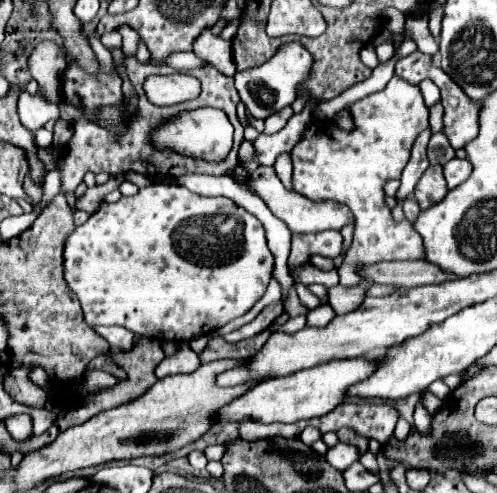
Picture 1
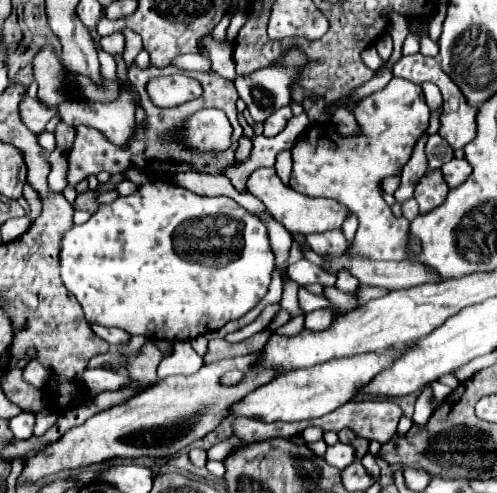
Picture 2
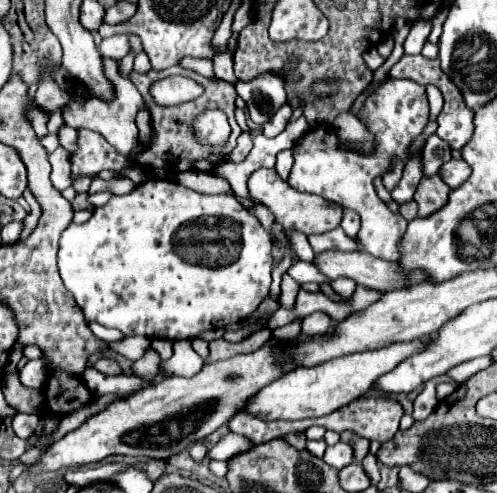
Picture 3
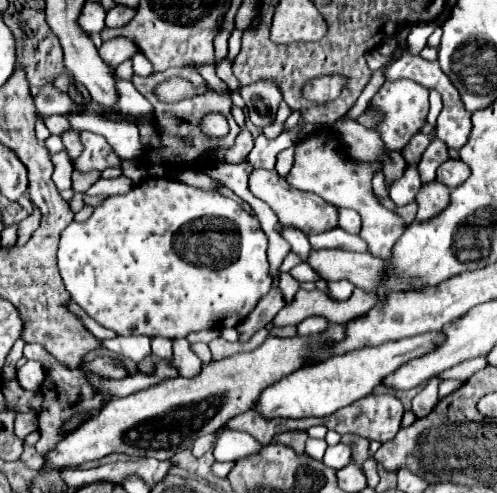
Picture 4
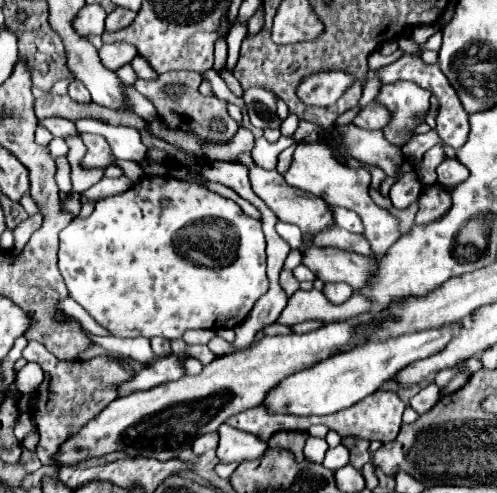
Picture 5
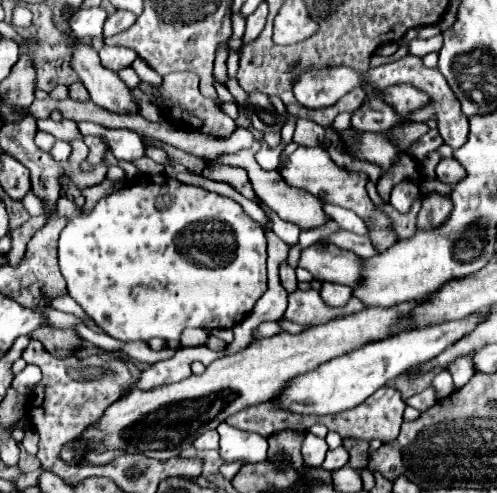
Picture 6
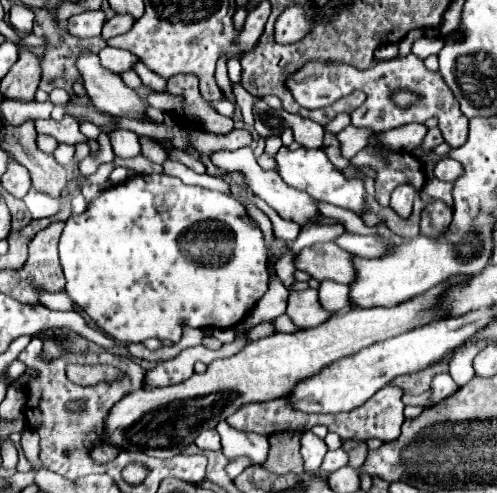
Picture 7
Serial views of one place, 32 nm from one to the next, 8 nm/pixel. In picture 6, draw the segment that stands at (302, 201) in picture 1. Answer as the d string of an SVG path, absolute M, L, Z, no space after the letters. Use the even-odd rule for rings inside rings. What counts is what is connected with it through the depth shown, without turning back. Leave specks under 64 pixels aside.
M244 149L240 150L240 152L236 152L236 154L222 156L222 158L218 158L216 162L228 164L228 166L242 166L242 168L246 168L248 178L250 178L250 184L252 184L252 190L256 192L256 196L258 196L272 212L276 212L282 220L300 226L300 230L320 228L320 226L324 226L326 222L330 222L330 216L324 212L324 202L322 202L322 200L316 200L314 196L308 196L308 192L300 192L300 188L288 188L288 184L284 184L284 178L280 176L278 170L272 170L272 172L262 170L262 168L256 164L256 160L254 160L254 152L252 152L252 149Z

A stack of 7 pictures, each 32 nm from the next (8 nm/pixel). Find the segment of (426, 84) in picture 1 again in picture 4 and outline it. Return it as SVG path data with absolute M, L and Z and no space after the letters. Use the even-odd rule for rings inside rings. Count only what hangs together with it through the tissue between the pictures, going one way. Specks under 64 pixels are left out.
M430 90L430 114L428 114L428 122L431 125L436 124L436 118L442 110L442 100L440 100L440 94L436 90Z

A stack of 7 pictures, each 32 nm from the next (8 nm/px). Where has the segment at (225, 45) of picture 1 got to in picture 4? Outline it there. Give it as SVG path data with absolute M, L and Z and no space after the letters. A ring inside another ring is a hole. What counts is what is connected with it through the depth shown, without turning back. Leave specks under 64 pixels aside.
M222 58L220 62L216 62L216 74L218 74L220 80L224 80L224 82L228 84L230 90L238 92L238 84L240 84L240 82L238 82L236 76L232 74L232 62L230 62L228 58Z

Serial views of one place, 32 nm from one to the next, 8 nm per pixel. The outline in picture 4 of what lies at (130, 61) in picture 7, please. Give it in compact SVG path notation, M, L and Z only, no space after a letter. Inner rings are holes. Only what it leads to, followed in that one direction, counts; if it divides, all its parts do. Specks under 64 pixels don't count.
M116 36L116 38L110 38L110 40L102 42L102 46L100 46L98 52L100 52L100 56L102 56L102 60L106 64L118 66L126 58L132 58L136 54L136 48L134 48L134 44L128 38Z

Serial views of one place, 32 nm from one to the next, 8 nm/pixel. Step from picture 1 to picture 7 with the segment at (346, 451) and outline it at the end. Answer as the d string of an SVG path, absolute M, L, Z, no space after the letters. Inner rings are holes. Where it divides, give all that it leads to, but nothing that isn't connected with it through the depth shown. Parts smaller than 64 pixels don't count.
M338 448L338 450L330 450L330 452L326 454L320 470L322 470L324 474L330 474L330 472L334 472L336 468L342 468L342 466L346 466L346 464L348 464L348 454L344 452L344 448Z

